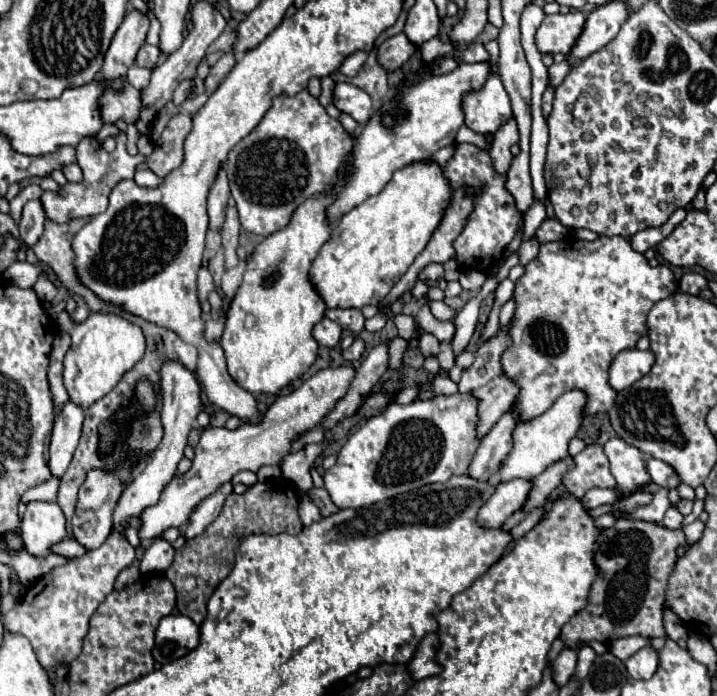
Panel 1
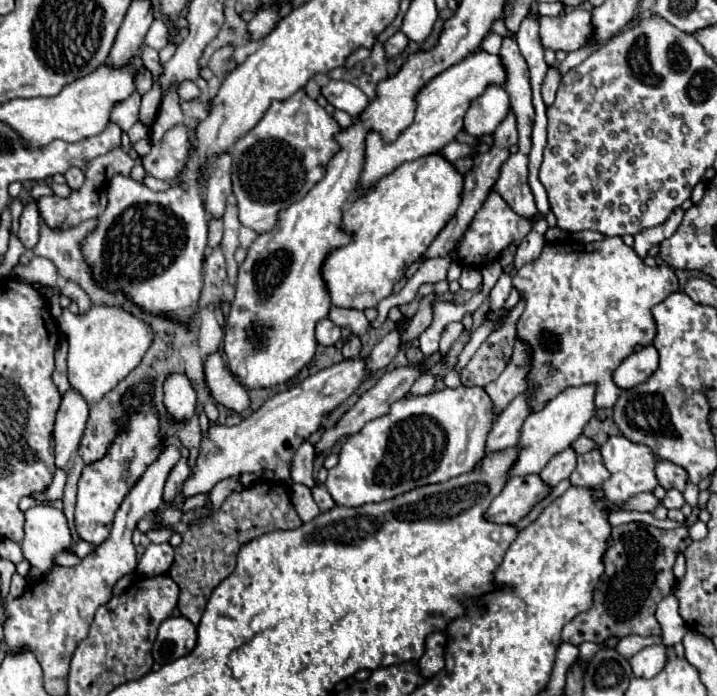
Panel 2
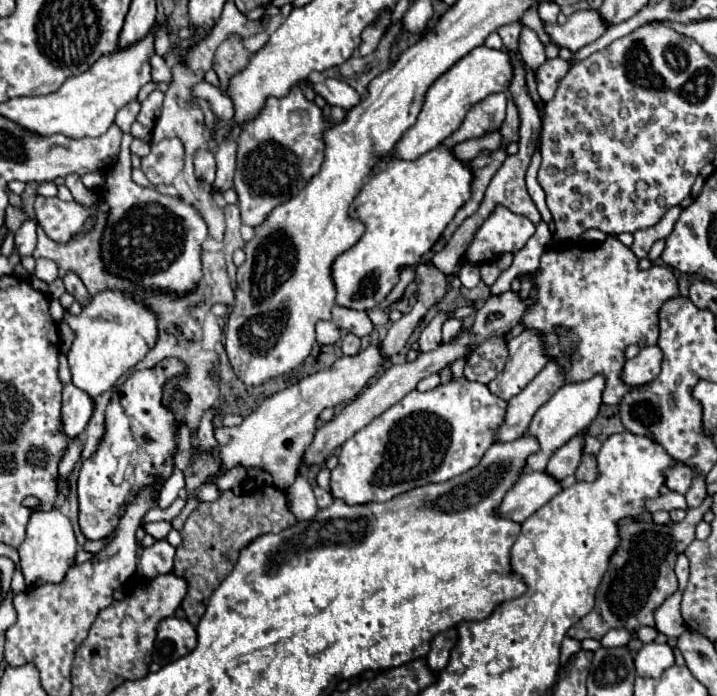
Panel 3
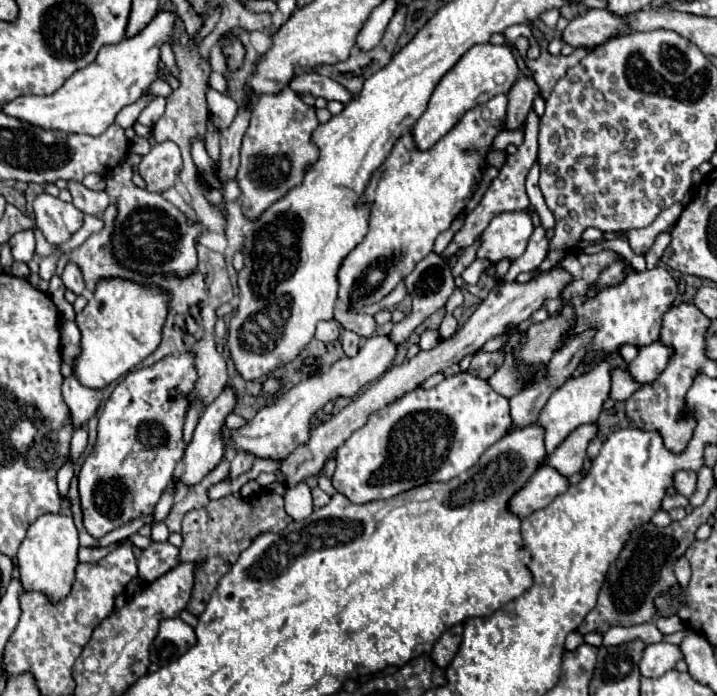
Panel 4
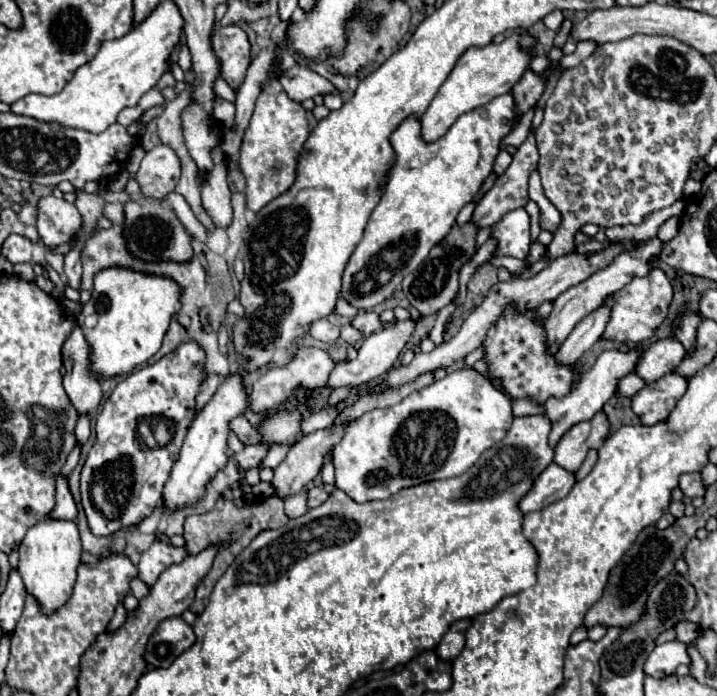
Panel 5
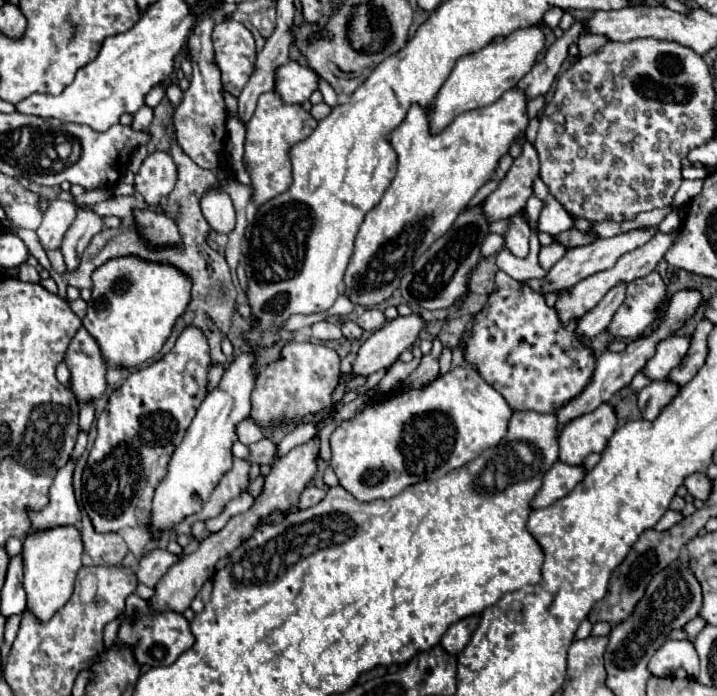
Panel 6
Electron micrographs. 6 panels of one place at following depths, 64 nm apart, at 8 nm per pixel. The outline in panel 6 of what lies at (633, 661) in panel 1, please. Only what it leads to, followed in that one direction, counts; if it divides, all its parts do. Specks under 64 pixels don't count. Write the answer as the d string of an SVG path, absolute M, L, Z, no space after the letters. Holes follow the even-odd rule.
M666 640L648 662L652 676L672 676L678 668L686 668L688 676L696 678L698 656L688 640Z

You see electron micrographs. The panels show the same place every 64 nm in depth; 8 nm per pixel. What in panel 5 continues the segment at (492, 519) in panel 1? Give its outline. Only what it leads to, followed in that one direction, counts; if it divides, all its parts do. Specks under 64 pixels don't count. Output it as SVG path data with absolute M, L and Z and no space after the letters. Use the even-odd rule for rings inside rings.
M550 464L532 484L532 490L518 502L520 512L528 514L534 510L542 510L548 504L562 500L570 488L574 486L574 474L566 472L558 464Z

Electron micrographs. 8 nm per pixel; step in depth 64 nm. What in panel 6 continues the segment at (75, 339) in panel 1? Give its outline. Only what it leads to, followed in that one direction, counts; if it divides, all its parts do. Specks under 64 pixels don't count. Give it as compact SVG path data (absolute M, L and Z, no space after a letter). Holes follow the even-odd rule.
M136 256L114 258L92 274L92 298L82 326L98 342L106 366L134 368L156 356L174 322L190 302L190 280L174 266L150 264Z

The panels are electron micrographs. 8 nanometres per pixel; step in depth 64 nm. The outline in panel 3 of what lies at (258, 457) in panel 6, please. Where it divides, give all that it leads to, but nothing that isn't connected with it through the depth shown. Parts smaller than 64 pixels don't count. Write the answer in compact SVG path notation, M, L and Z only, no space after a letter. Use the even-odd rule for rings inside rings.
M232 468L230 472L226 472L224 476L220 476L218 480L216 480L216 488L218 488L218 492L222 494L222 492L226 492L226 490L234 490L234 488L238 488L240 484L242 484L242 480L246 478L246 470L244 468Z

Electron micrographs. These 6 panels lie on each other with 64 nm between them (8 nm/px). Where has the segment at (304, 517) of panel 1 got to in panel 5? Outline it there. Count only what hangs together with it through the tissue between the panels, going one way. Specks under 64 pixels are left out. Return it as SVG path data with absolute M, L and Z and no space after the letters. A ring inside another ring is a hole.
M298 492L298 494L292 494L292 496L286 496L284 500L284 510L286 510L286 516L288 518L300 518L304 512L308 512L308 498L306 498L306 492Z

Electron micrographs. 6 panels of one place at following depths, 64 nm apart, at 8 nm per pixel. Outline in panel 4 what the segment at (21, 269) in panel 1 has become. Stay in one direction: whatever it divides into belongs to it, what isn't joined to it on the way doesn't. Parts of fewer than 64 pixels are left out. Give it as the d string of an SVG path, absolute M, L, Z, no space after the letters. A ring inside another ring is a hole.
M48 256L48 258L42 258L42 262L40 262L40 276L44 278L44 280L50 280L54 274L56 274L56 260L58 260L58 256Z

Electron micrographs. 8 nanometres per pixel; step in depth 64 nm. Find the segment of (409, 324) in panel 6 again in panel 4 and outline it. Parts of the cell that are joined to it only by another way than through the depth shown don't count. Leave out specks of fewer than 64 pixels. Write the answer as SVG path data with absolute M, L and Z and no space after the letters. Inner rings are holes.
M372 336L360 348L354 358L340 358L328 370L316 372L314 376L302 380L290 390L276 396L270 404L262 406L246 426L238 430L230 430L230 438L224 438L224 446L232 452L250 452L254 458L268 458L276 462L284 462L298 446L310 440L310 428L314 414L324 408L328 402L336 402L338 398L356 396L362 386L376 382L390 366L396 356L398 346L388 336Z

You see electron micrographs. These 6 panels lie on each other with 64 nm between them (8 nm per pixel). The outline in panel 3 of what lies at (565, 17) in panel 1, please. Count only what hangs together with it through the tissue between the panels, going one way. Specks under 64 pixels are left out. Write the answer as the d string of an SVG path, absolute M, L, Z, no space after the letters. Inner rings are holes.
M578 10L568 16L566 24L544 24L544 32L558 48L576 52L578 48L598 40L606 32L606 22L596 10Z

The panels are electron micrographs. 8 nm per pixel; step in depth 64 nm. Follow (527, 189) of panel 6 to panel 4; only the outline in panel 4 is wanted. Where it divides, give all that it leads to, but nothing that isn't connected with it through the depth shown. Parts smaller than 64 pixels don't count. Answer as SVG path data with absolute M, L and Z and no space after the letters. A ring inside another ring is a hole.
M530 110L526 120L524 120L524 142L518 146L518 152L514 156L506 156L506 162L502 164L500 174L492 180L492 184L486 190L480 204L464 218L462 228L454 234L448 248L440 254L440 256L444 256L444 260L448 260L450 268L456 264L456 252L460 252L460 250L468 248L470 244L474 244L476 236L488 226L488 222L496 214L500 214L500 212L518 212L518 210L522 212L522 210L530 208L530 200L528 200L528 196L524 192L524 180L526 180L526 174L528 174L528 170L532 168L532 164L536 162L536 156L538 156L538 126L540 126L540 118L538 118L538 114L534 110Z

